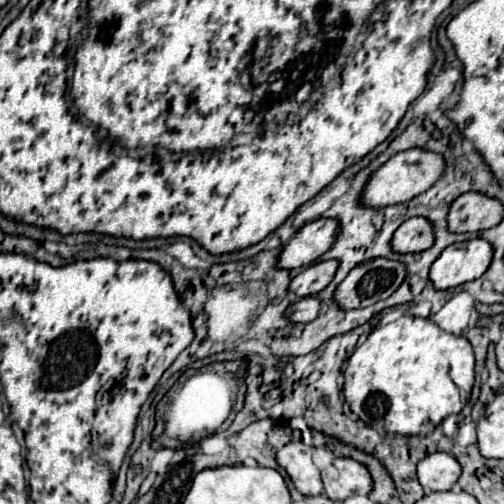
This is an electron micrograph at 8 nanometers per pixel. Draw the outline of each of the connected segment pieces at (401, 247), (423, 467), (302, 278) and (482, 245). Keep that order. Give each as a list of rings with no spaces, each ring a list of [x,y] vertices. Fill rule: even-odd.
[[[415,216],[405,220],[397,232],[393,234],[393,250],[399,254],[409,254],[409,252],[423,252],[427,248],[431,248],[435,242],[435,232],[433,232],[433,224],[423,218],[423,216]]]
[[[447,452],[429,454],[421,464],[417,464],[417,476],[423,488],[429,490],[451,490],[459,480],[461,466],[455,456]]]
[[[321,260],[321,262],[315,262],[305,272],[301,272],[299,276],[293,278],[291,290],[297,296],[301,296],[301,298],[319,294],[333,280],[337,268],[339,268],[339,262],[337,260]]]
[[[483,238],[451,244],[433,262],[429,278],[437,290],[449,290],[477,280],[487,272],[493,260],[493,246]]]

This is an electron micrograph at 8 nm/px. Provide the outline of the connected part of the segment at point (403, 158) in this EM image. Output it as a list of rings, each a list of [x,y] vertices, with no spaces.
[[[413,148],[413,150],[405,150],[399,152],[397,156],[389,158],[371,178],[371,182],[365,188],[365,196],[363,202],[383,208],[383,206],[391,206],[391,204],[401,204],[407,202],[415,196],[419,196],[421,192],[425,192],[427,188],[431,188],[445,172],[445,160],[441,154],[431,152],[431,150],[423,150],[423,148]]]

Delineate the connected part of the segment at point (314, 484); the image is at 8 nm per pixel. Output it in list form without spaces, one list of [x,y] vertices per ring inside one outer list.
[[[289,442],[277,452],[277,462],[289,474],[295,488],[305,496],[319,496],[323,492],[321,472],[313,464],[311,446],[303,442]]]

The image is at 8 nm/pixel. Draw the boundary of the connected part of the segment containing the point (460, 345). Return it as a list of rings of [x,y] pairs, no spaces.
[[[405,314],[385,326],[375,328],[363,344],[359,344],[343,370],[343,394],[351,412],[367,426],[387,434],[429,434],[449,414],[459,414],[467,404],[475,380],[475,358],[469,340],[441,330],[429,318]]]

